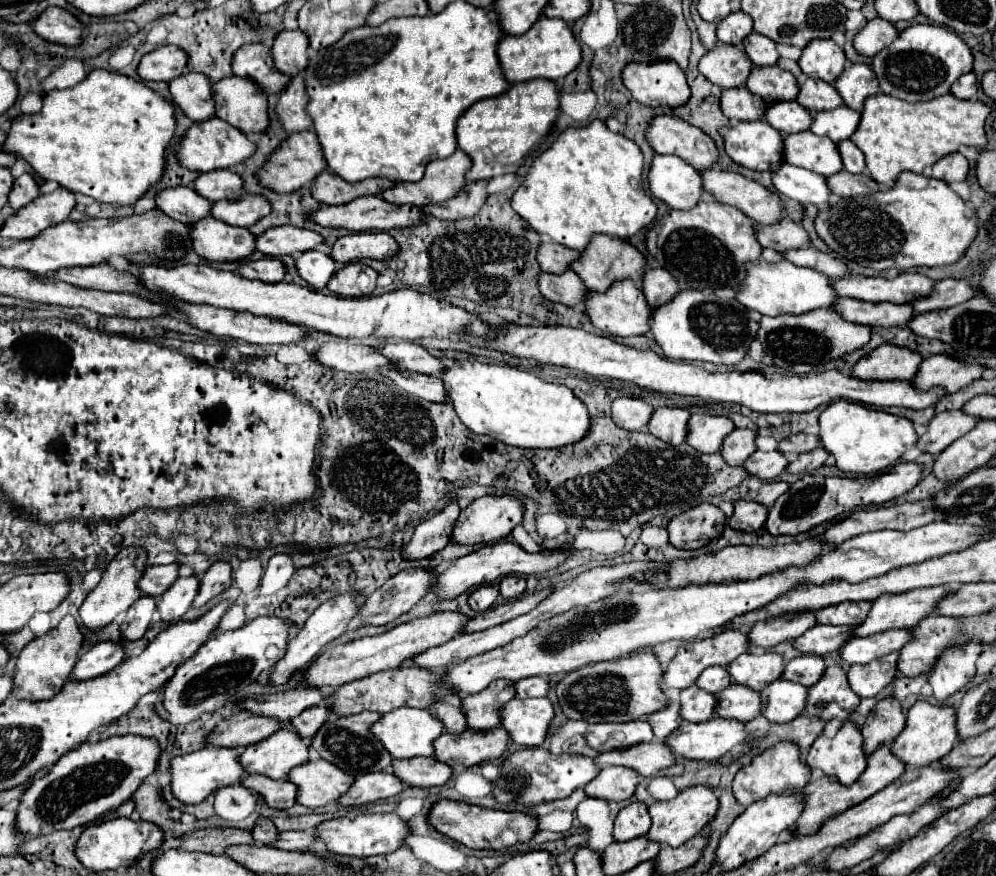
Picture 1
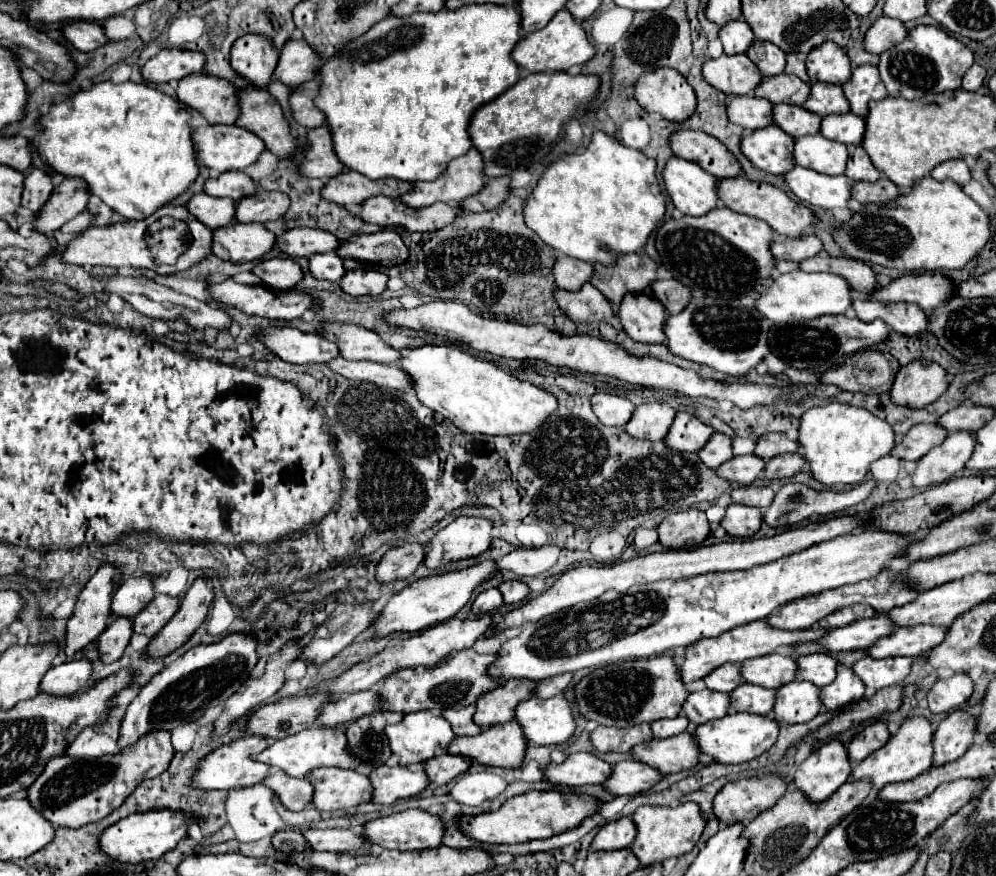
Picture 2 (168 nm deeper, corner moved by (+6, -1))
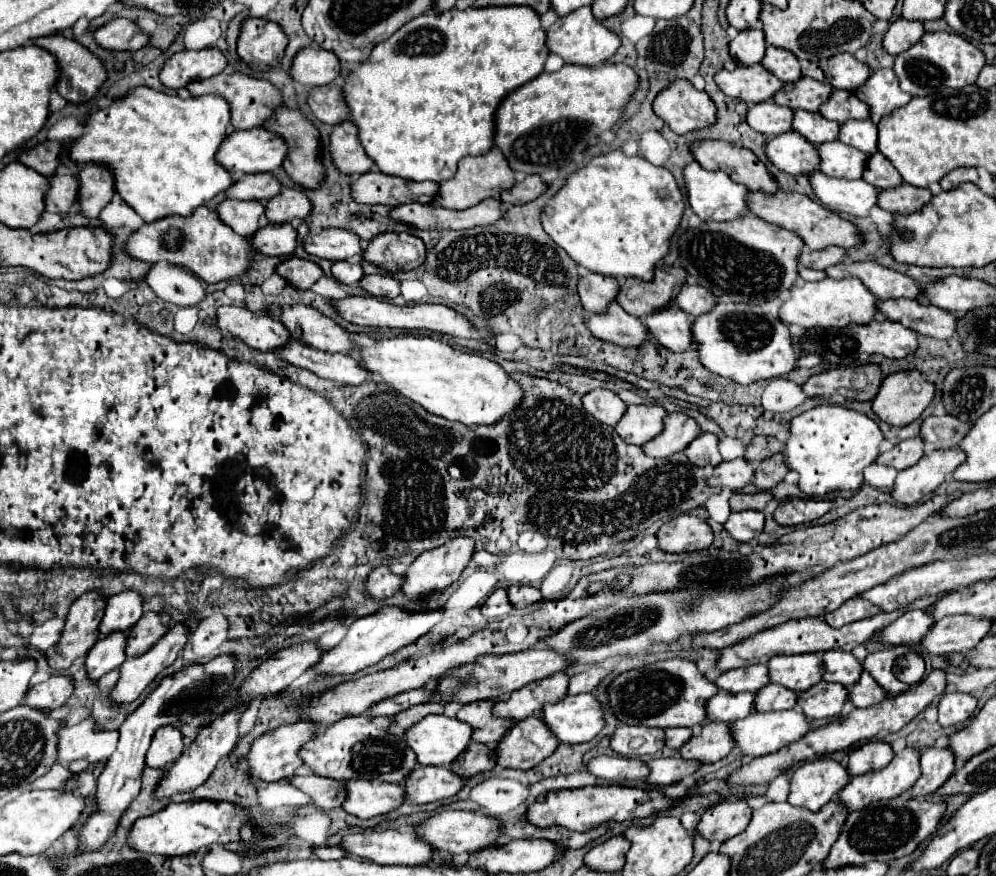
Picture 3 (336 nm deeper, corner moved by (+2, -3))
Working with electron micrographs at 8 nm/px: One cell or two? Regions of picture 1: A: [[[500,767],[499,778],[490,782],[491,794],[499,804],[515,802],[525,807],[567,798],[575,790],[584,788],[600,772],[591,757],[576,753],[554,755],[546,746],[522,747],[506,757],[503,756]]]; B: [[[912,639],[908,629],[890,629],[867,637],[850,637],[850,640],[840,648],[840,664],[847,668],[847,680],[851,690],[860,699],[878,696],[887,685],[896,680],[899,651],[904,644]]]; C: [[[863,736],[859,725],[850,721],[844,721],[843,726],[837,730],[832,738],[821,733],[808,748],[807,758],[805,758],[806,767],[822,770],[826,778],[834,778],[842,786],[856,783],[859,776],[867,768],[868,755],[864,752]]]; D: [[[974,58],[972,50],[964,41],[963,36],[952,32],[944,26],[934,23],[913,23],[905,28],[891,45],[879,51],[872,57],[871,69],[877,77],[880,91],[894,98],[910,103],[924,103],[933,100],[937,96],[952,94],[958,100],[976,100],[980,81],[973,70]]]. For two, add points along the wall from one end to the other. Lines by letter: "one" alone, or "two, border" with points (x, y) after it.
A: one
B: two, border (898, 651), (892, 651), (864, 663), (852, 663), (847, 668)
C: one
D: two, border (971, 71), (962, 74), (951, 85), (949, 88), (950, 92)

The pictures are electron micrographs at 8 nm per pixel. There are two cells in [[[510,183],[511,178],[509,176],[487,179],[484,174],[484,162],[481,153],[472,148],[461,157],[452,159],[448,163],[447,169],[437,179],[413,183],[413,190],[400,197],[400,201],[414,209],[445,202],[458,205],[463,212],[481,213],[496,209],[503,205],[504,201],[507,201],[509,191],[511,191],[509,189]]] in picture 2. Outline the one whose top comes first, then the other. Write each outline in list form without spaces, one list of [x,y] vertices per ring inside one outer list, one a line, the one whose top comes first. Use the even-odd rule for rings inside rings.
[[[469,149],[467,153],[452,159],[448,163],[447,169],[437,179],[433,181],[416,181],[413,183],[413,190],[400,197],[400,201],[404,205],[408,205],[414,209],[427,207],[438,202],[456,204],[459,206],[460,201],[473,197],[479,193],[486,183],[486,175],[484,174],[484,162],[481,153],[477,149]]]
[[[502,176],[496,178],[488,178],[483,189],[468,197],[464,201],[460,201],[459,208],[463,212],[481,213],[489,211],[503,205],[509,197],[509,185],[511,178],[509,176]]]

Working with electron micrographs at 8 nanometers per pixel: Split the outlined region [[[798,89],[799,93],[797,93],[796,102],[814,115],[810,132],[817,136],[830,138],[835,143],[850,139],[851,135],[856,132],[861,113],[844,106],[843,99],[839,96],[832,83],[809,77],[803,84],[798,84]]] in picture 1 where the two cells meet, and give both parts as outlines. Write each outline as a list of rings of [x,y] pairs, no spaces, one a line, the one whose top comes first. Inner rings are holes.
[[[809,77],[803,84],[798,84],[798,89],[796,102],[812,114],[833,110],[844,105],[837,89],[832,83],[827,83],[824,80]]]
[[[841,105],[833,110],[816,112],[813,114],[810,132],[821,137],[830,138],[838,143],[850,139],[856,132],[861,119],[861,113]]]

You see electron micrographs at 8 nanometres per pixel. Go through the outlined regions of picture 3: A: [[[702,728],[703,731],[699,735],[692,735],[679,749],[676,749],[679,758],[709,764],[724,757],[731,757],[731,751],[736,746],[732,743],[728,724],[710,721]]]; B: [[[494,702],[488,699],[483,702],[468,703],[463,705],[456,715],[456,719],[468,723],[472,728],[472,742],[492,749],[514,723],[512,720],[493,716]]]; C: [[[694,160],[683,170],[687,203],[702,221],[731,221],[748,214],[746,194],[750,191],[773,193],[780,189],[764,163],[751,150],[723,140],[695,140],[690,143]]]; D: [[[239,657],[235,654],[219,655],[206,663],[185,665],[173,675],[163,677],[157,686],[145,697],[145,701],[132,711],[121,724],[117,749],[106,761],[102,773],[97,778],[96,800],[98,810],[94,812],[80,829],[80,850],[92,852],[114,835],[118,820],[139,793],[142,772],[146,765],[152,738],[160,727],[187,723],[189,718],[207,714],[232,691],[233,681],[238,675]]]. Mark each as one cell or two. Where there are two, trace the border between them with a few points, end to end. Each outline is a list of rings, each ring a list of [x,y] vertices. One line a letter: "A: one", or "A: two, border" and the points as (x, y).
A: one
B: one
C: two, border (694, 159), (707, 170), (722, 170), (733, 180), (742, 184), (747, 190)
D: one

